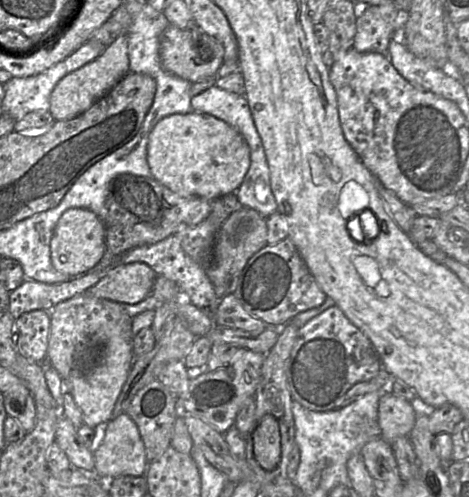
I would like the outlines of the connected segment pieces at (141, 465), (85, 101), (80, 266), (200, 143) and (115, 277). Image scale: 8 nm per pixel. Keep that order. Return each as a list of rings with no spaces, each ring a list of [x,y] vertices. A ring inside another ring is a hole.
[[[121,414],[107,422],[104,434],[93,455],[95,471],[100,478],[107,480],[113,480],[119,476],[145,477],[149,466],[139,429],[127,414]]]
[[[118,35],[97,58],[63,77],[49,98],[49,112],[55,121],[69,120],[89,109],[129,72],[128,35]]]
[[[86,208],[66,210],[53,231],[50,253],[53,267],[62,274],[73,278],[91,271],[105,253],[105,228],[102,219]]]
[[[202,112],[172,114],[152,129],[147,145],[151,175],[183,197],[218,199],[236,194],[250,166],[250,148],[243,136],[224,121]]]
[[[132,262],[110,269],[105,277],[85,290],[84,293],[88,296],[104,298],[118,303],[136,304],[151,294],[157,277],[158,275],[147,264]]]

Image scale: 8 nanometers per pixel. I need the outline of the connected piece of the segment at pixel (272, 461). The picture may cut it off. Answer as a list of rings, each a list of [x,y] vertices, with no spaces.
[[[270,414],[263,416],[253,435],[254,457],[259,466],[268,472],[274,471],[281,454],[279,425]]]

